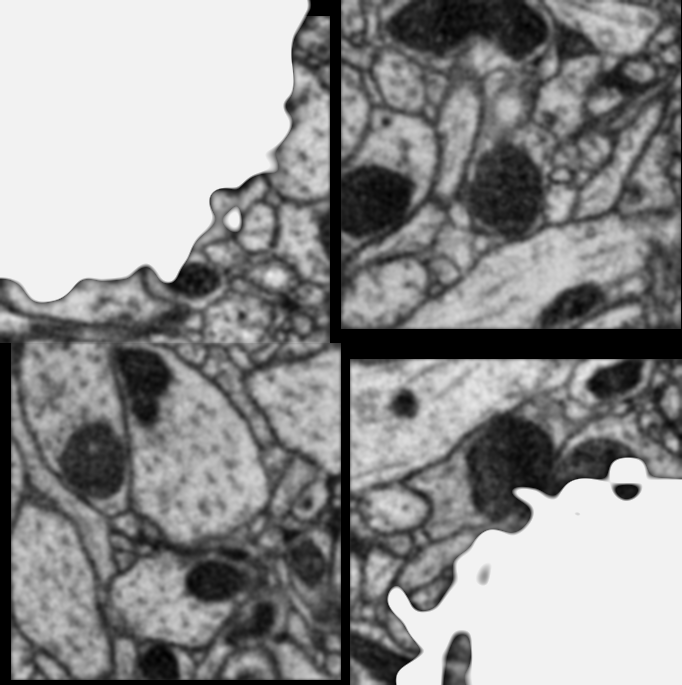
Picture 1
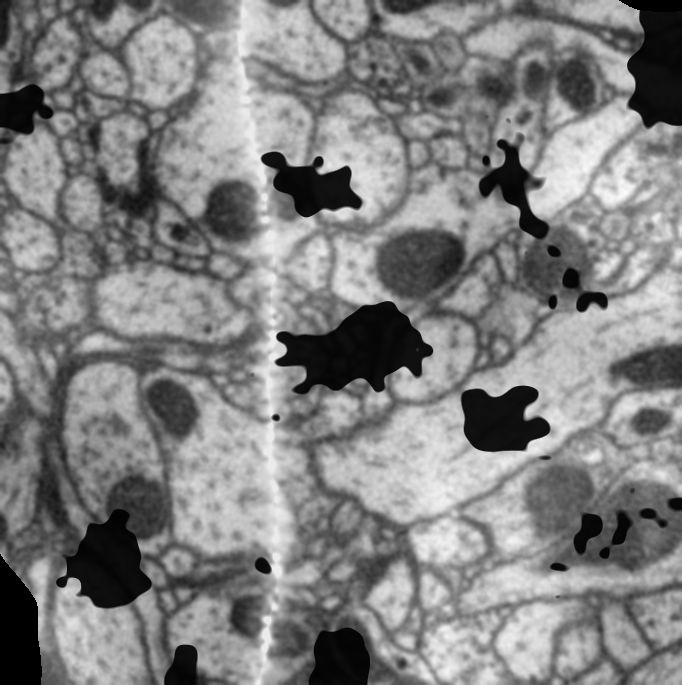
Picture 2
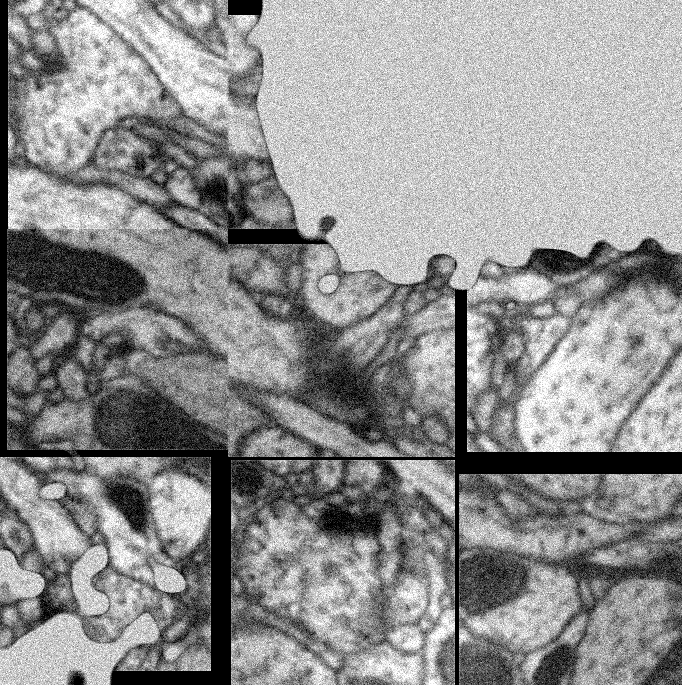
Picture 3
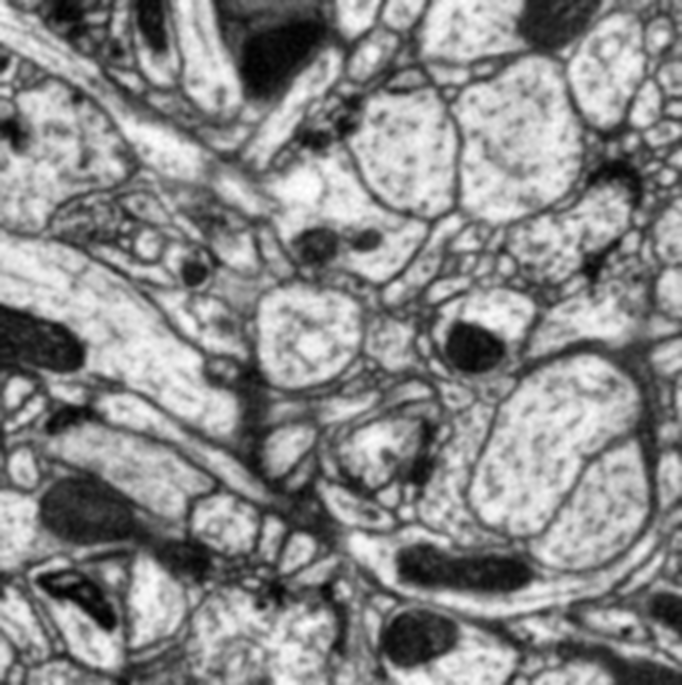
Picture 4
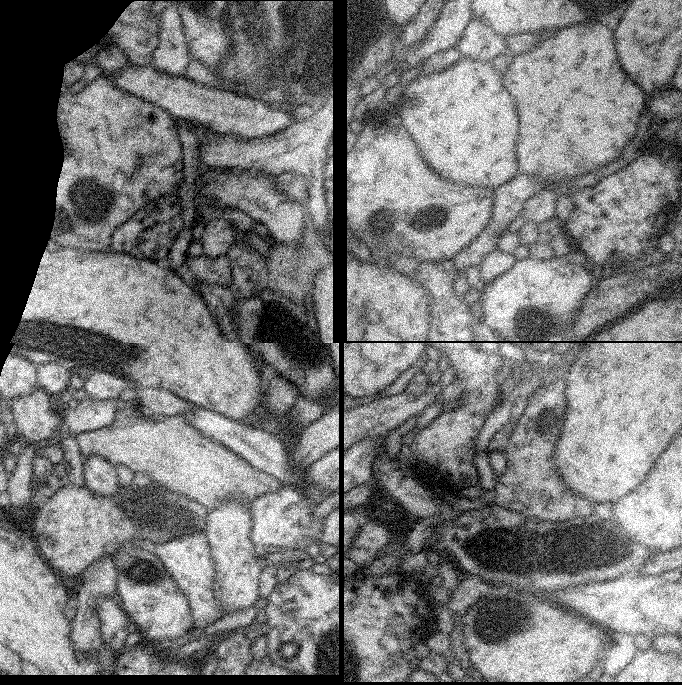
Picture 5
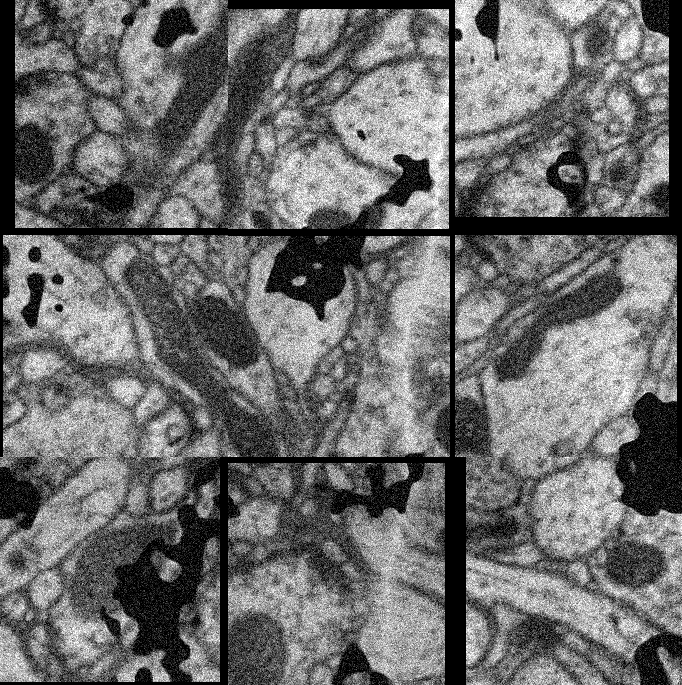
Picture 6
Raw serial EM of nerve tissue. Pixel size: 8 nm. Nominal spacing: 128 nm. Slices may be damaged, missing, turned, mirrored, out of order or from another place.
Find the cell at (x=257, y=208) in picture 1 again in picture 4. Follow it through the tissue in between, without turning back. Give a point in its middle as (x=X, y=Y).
(x=474, y=237)

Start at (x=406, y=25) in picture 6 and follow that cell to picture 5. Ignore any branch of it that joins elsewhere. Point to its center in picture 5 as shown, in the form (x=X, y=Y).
(x=478, y=42)

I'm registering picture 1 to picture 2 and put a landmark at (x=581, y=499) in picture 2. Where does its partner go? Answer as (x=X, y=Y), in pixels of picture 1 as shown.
(x=537, y=462)

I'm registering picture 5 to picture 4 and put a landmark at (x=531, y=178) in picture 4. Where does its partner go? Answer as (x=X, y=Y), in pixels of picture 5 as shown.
(x=582, y=150)

